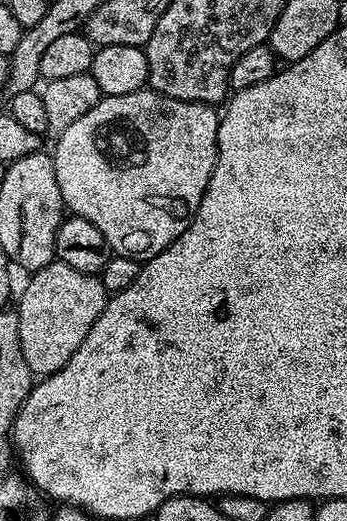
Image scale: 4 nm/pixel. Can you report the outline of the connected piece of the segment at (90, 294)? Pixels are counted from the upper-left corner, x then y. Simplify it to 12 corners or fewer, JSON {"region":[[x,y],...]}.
{"region":[[59,261],[31,272],[18,333],[33,376],[60,371],[110,293]]}

